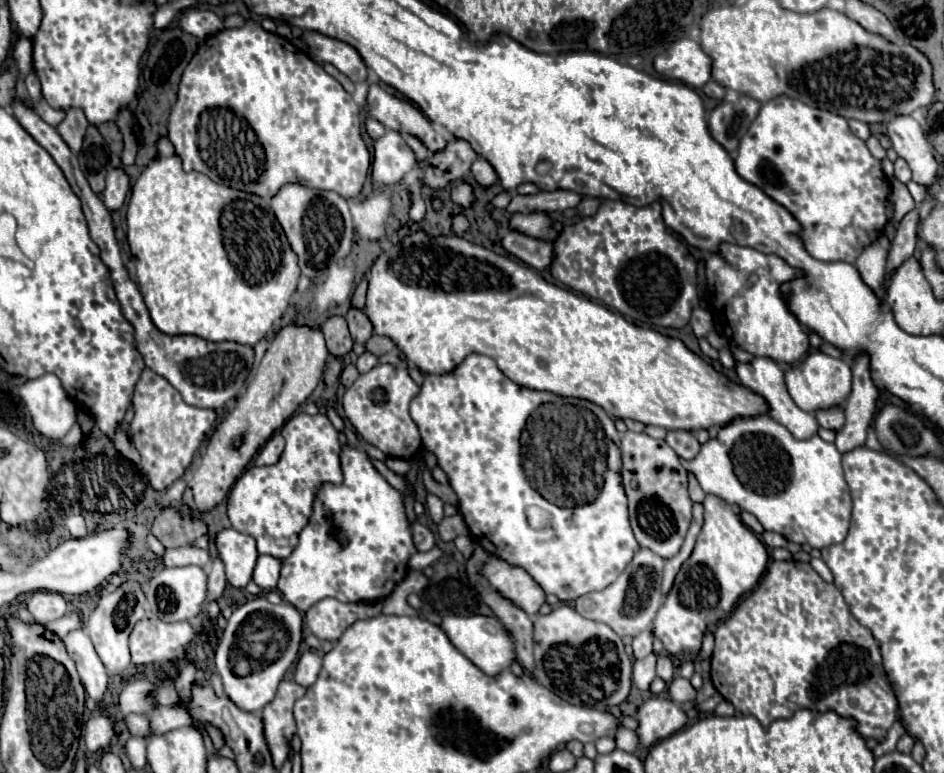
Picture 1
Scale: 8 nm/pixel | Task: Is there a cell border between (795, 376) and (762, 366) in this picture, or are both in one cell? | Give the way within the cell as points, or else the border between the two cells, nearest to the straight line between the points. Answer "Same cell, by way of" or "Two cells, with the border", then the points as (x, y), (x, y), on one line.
Two cells, with the border (784, 367), (784, 381), (790, 397), (792, 397), (794, 403), (802, 411), (814, 413)

